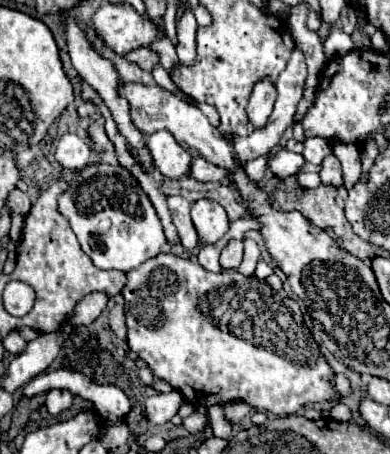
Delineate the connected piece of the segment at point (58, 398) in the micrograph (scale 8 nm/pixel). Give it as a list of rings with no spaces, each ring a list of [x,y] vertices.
[[[52,389],[48,393],[44,405],[46,405],[48,413],[58,415],[60,411],[64,411],[64,409],[68,409],[72,405],[72,399],[74,399],[74,395],[70,391],[66,391],[66,389]]]

